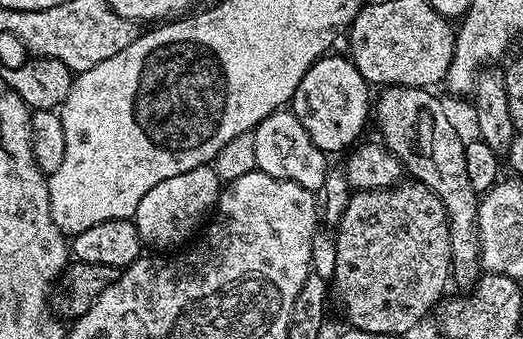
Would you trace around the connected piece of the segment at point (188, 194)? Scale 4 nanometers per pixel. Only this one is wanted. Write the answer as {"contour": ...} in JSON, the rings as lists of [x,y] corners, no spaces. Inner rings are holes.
{"contour":[[[204,163],[165,178],[149,189],[133,214],[142,242],[146,246],[161,247],[157,249],[171,249],[192,238],[220,198],[219,182],[221,177],[217,171]]]}

